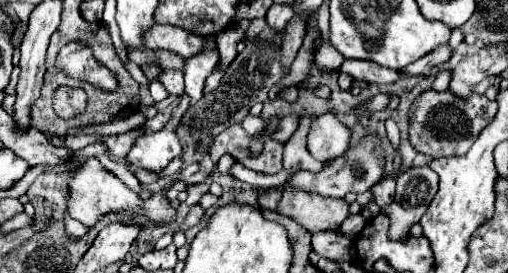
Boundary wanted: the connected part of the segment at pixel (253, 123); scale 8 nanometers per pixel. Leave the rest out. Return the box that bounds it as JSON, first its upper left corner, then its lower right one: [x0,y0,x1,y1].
[242,115,264,135]

